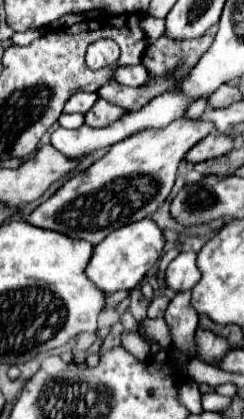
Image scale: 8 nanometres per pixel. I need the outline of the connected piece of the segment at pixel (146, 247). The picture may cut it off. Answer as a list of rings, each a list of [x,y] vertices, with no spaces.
[[[151,218],[121,226],[121,230],[113,230],[113,234],[109,234],[101,244],[95,246],[93,258],[87,266],[87,276],[105,294],[113,294],[117,290],[133,290],[143,280],[143,276],[155,266],[163,252],[163,246],[165,236]]]

